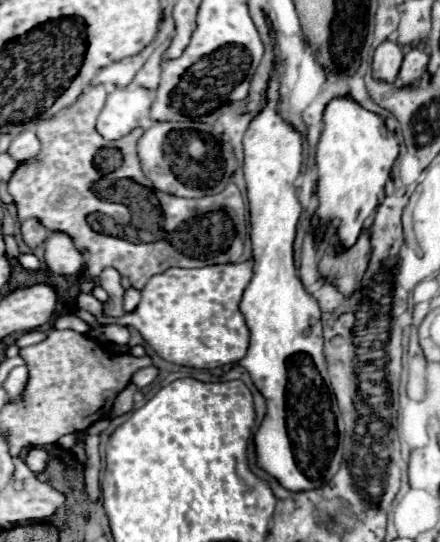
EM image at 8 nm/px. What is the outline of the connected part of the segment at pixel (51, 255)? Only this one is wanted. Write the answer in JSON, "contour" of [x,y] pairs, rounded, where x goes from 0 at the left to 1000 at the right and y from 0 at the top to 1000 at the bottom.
{"contour":[[[118,430],[105,448],[105,489],[114,500],[132,507],[177,507],[191,496],[191,474],[186,467],[168,456],[164,441],[145,430]]]}

